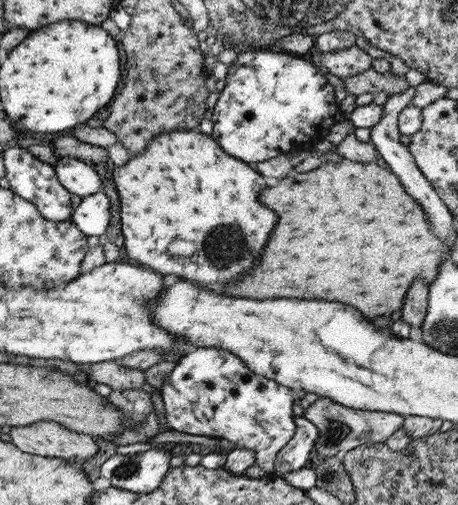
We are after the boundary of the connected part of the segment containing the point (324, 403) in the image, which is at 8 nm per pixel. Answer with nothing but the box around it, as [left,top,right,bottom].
[299,397,404,459]

